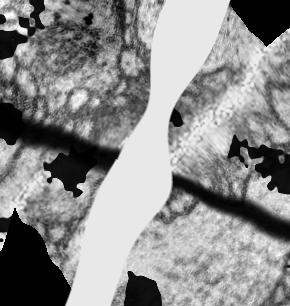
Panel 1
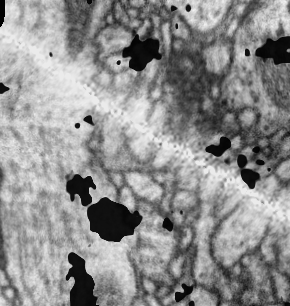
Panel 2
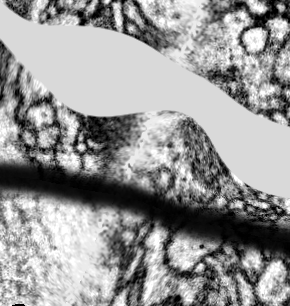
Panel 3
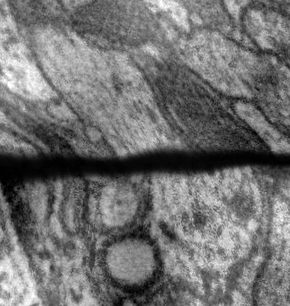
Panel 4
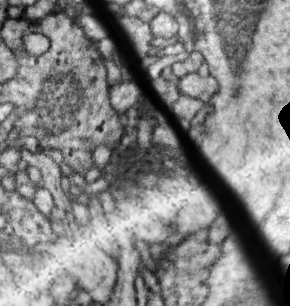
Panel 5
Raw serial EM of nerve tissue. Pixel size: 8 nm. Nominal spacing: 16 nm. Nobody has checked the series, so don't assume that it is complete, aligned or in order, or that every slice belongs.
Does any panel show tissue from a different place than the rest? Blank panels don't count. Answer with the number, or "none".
4

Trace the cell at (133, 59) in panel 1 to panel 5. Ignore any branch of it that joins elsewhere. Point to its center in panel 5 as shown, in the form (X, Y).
(125, 96)

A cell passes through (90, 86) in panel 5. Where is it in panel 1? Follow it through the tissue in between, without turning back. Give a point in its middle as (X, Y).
(86, 41)

